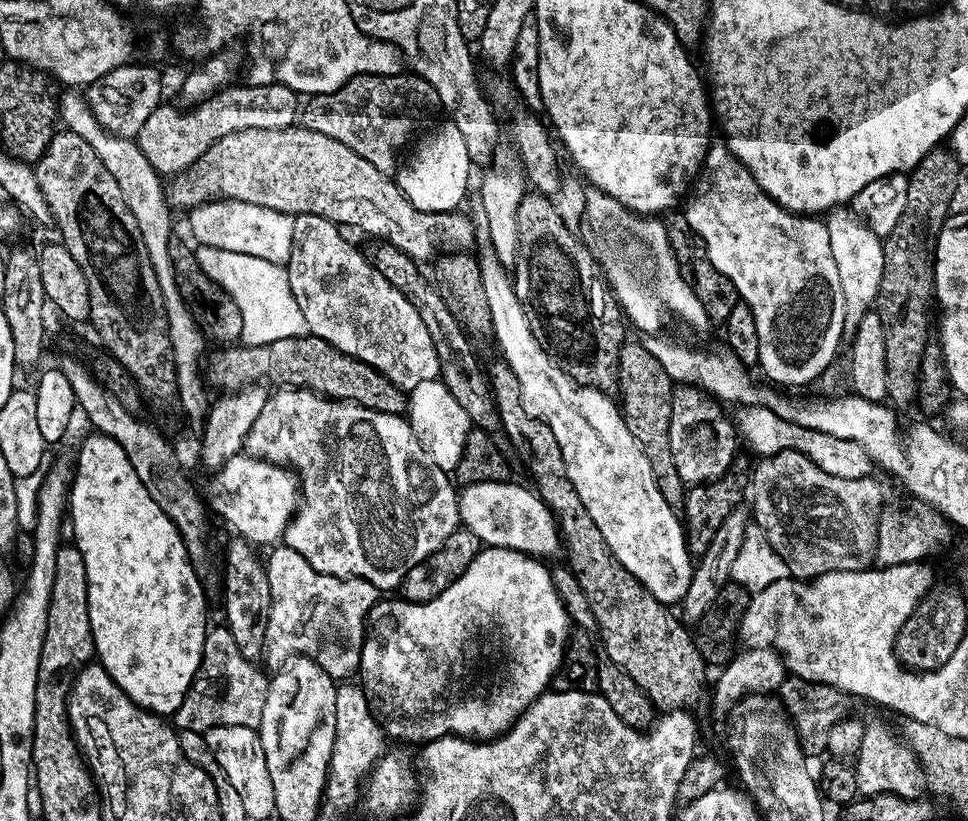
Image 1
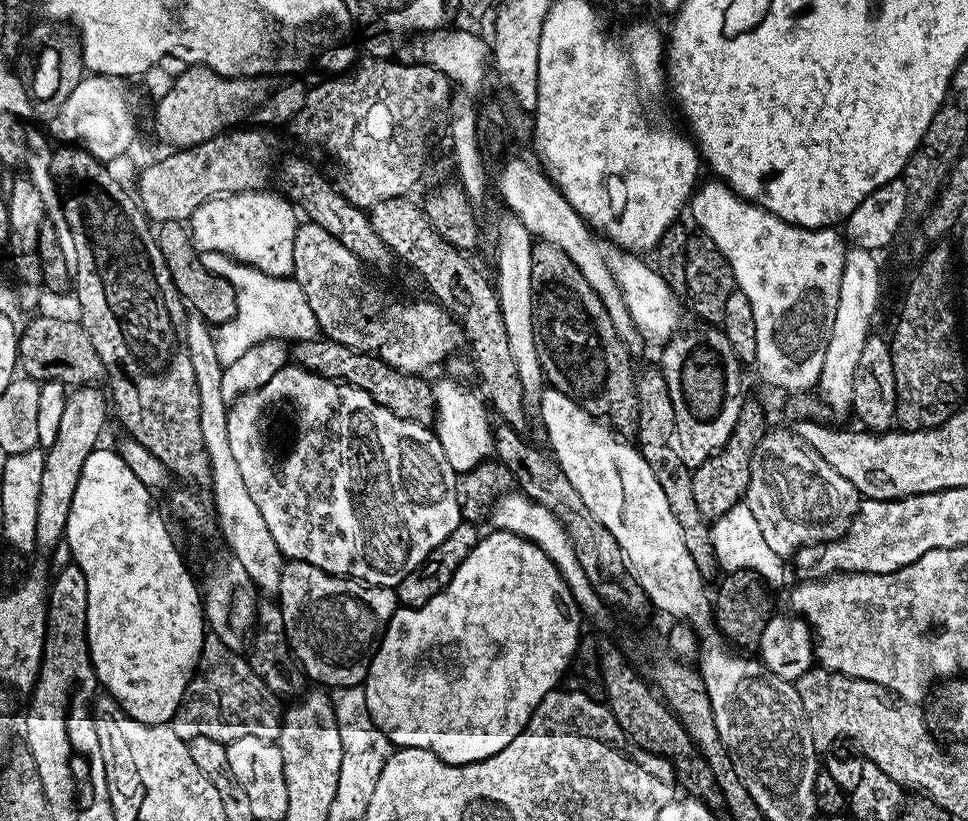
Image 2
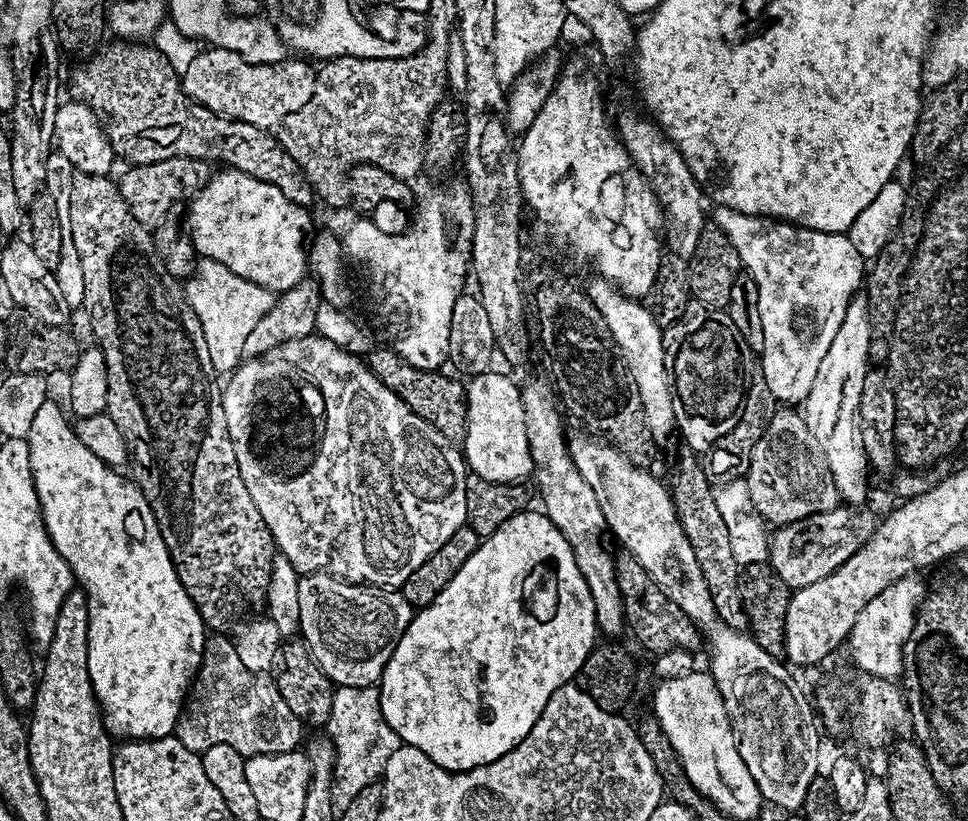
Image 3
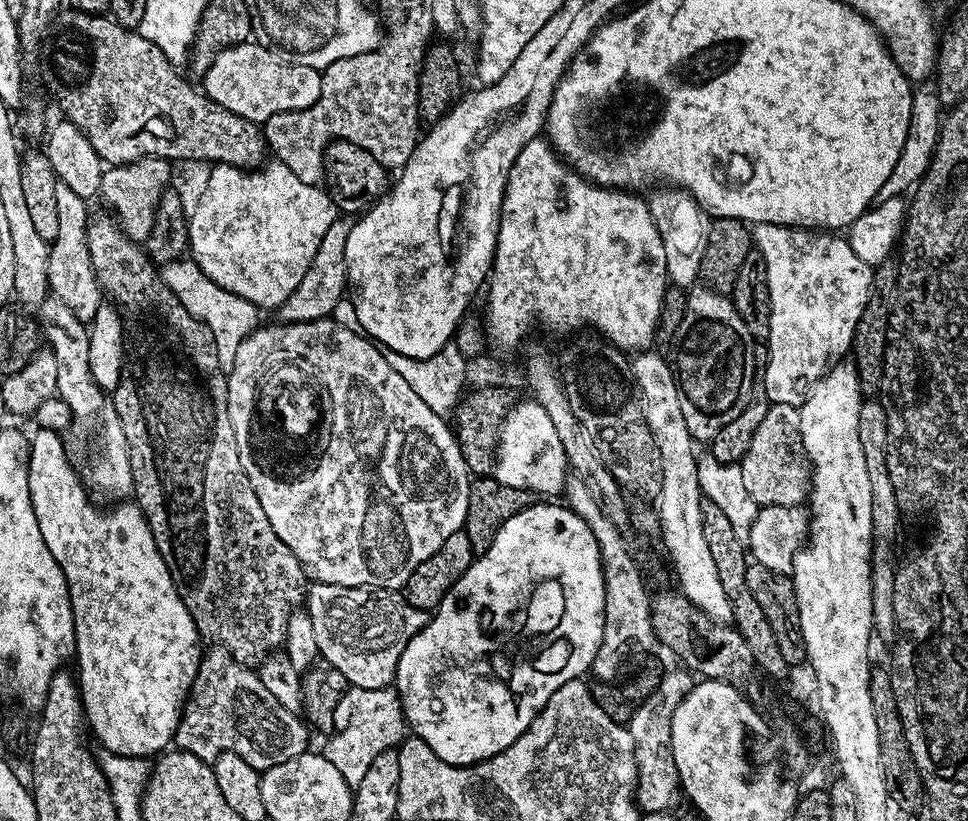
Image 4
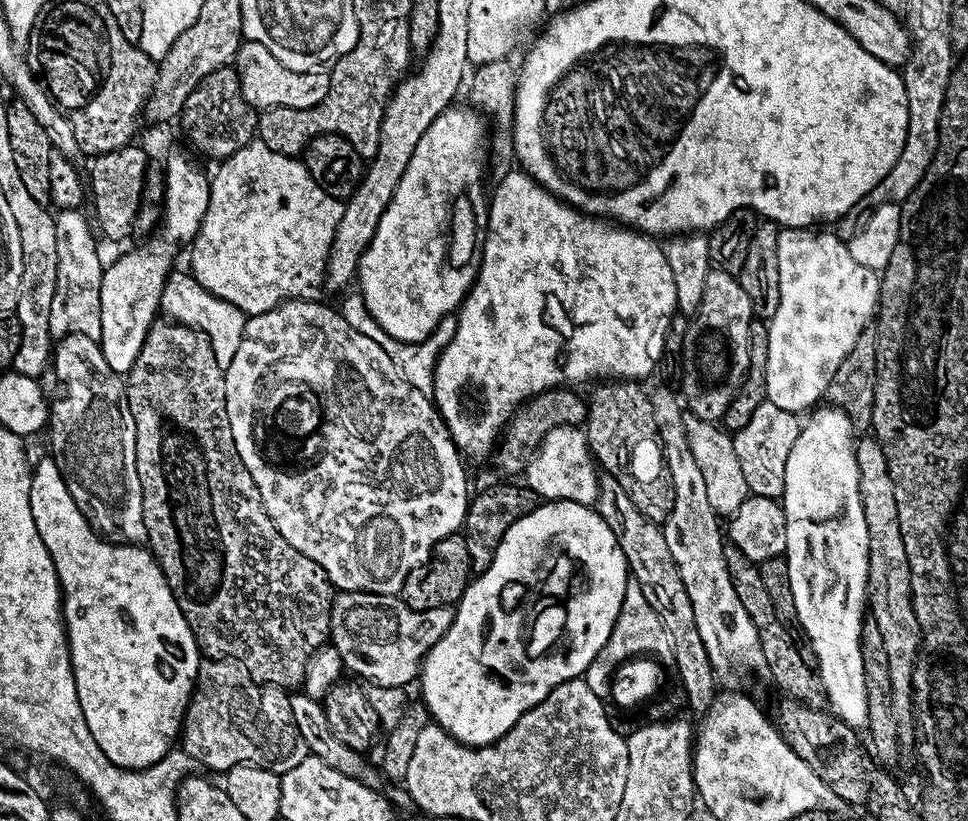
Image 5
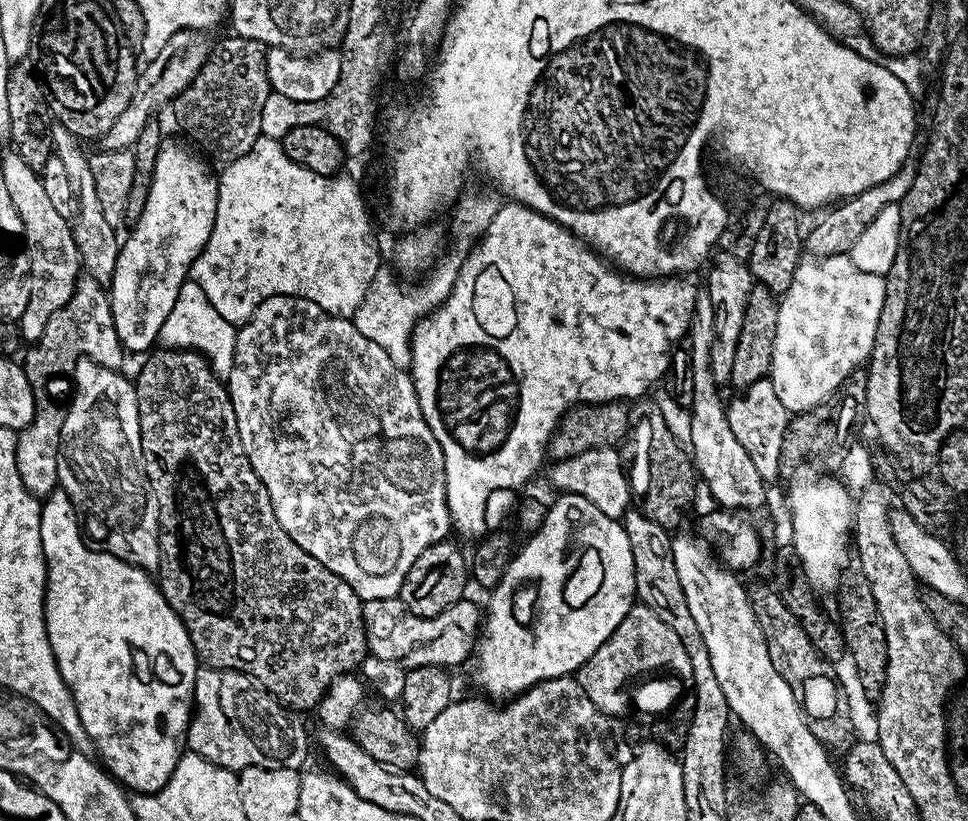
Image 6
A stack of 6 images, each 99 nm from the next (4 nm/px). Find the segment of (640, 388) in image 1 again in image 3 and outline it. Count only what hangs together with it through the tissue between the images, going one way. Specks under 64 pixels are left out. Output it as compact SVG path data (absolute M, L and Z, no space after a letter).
M684 450L680 461L676 464L676 473L670 483L672 504L676 507L676 515L680 517L680 525L694 550L694 558L698 558L698 566L706 578L706 586L710 590L710 598L714 598L714 606L718 614L731 628L741 630L748 628L748 619L740 601L740 569L741 565L734 560L730 548L730 535L726 523L715 506L714 486L706 478L703 463L697 453Z

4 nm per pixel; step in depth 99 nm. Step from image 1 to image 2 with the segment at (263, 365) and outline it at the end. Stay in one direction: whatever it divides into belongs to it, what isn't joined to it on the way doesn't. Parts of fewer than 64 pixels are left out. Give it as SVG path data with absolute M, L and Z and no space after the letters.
M325 336L295 341L290 350L291 359L297 367L310 369L328 379L352 384L366 391L379 405L385 406L395 417L414 421L424 427L431 427L436 418L436 402L433 385L423 375L400 371L386 361L358 352Z

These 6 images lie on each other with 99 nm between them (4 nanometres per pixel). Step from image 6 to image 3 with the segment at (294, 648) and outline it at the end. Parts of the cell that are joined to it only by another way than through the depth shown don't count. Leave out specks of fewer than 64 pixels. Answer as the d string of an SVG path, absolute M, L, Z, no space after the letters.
M76 172L71 187L70 199L70 234L73 235L74 247L78 250L79 261L82 262L85 279L85 300L83 311L88 311L92 319L92 332L97 336L98 347L106 358L106 374L108 375L108 406L106 413L117 423L128 447L130 457L131 479L142 490L154 518L158 522L158 530L162 534L162 542L166 542L166 550L174 560L174 570L198 614L205 625L212 630L224 630L237 619L236 604L252 604L255 600L263 601L271 580L274 545L268 527L264 525L262 514L258 514L258 506L254 506L254 498L250 498L250 490L246 490L246 482L242 482L242 474L238 470L238 458L234 454L234 442L230 438L230 430L226 426L224 413L224 397L218 373L214 370L214 362L210 362L210 346L206 346L206 334L202 330L202 322L198 322L198 314L194 314L188 300L184 297L181 281L171 276L158 258L158 250L152 241L152 232L130 214L130 206L122 198L117 181L108 176L91 176L85 172Z

